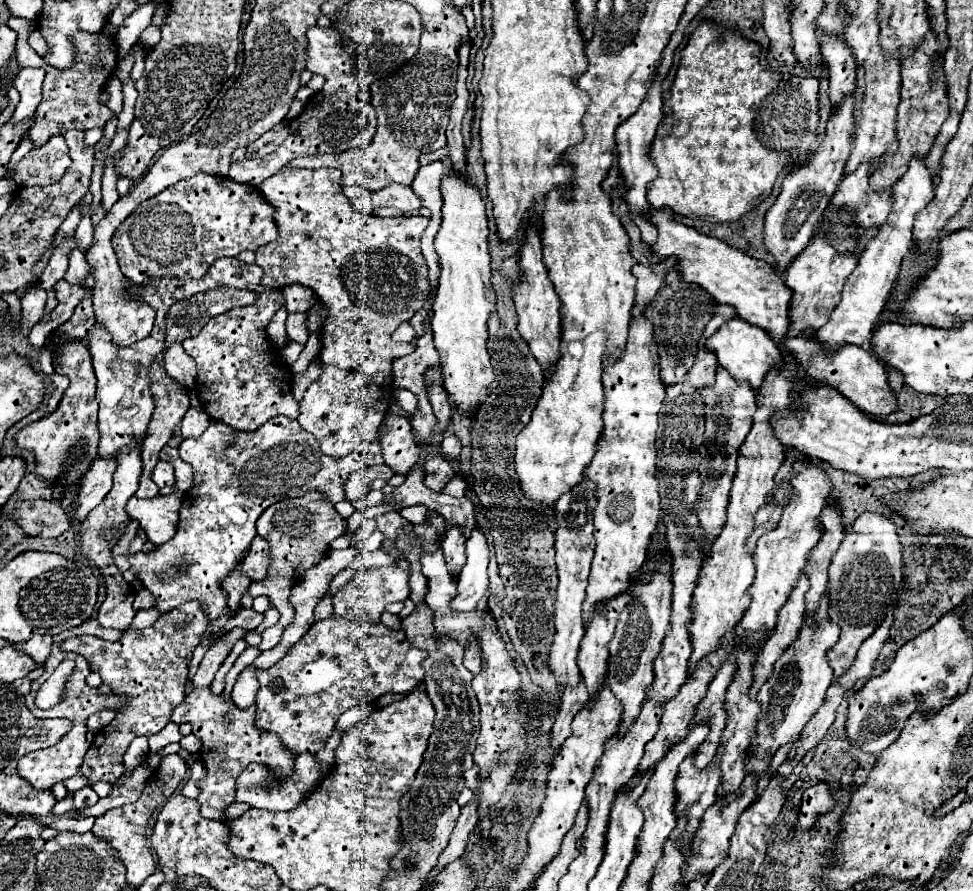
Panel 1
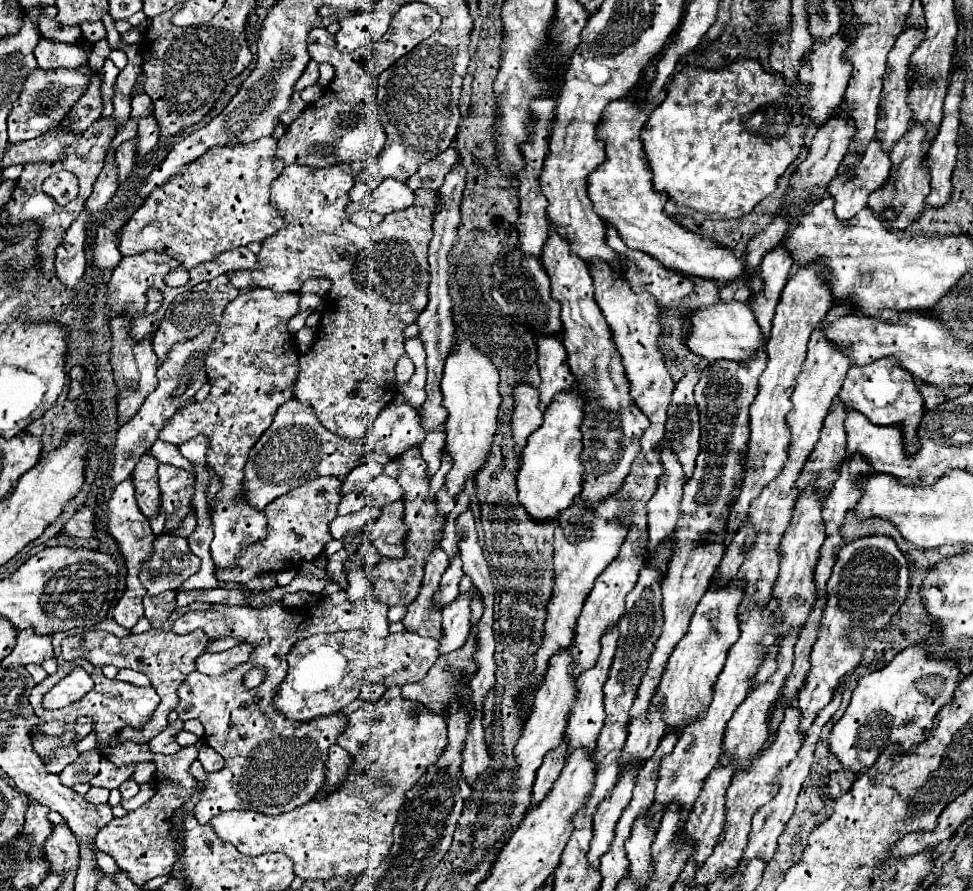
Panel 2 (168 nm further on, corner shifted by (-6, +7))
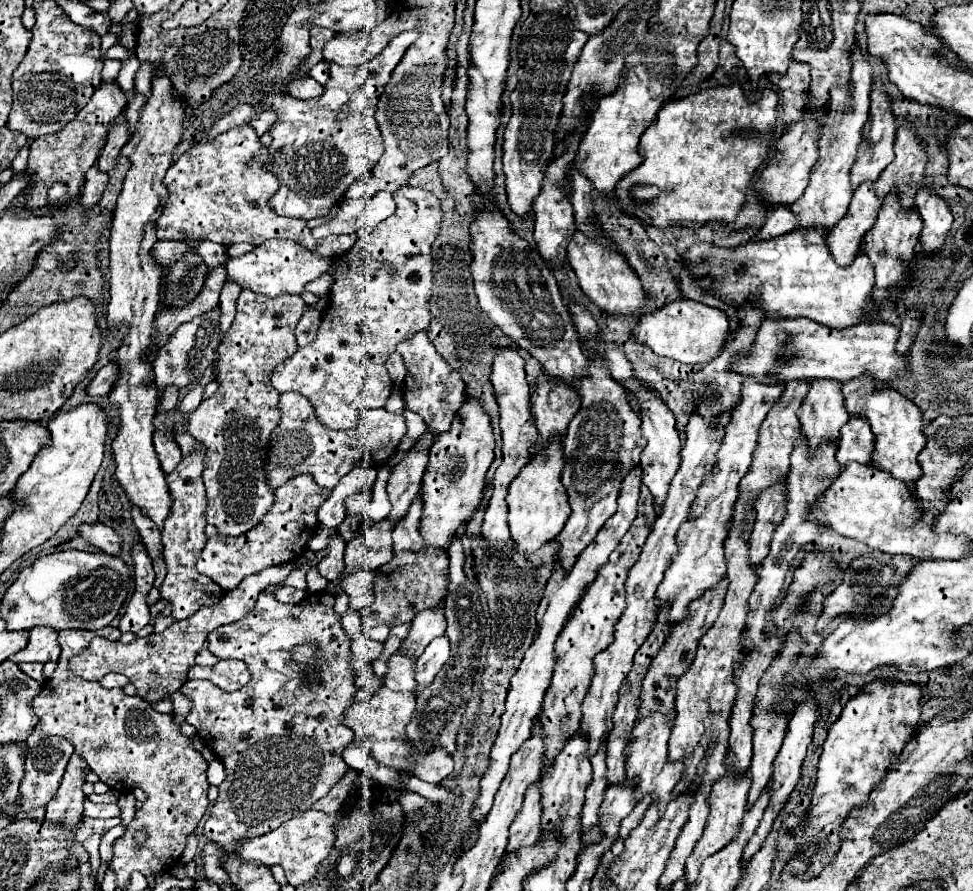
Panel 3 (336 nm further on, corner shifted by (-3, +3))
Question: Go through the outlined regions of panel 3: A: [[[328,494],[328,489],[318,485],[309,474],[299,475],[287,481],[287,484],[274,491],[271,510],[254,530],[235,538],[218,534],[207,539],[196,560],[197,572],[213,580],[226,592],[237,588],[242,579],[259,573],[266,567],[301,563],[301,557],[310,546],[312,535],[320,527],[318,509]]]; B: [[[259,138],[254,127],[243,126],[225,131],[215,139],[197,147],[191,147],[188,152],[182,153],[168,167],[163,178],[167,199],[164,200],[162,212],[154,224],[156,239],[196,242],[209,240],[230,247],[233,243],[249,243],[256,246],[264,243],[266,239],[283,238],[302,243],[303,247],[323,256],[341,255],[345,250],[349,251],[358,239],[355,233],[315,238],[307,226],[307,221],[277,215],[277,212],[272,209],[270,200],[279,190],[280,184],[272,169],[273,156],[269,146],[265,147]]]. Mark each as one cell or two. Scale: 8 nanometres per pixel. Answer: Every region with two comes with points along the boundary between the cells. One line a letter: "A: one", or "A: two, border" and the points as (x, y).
A: one
B: one

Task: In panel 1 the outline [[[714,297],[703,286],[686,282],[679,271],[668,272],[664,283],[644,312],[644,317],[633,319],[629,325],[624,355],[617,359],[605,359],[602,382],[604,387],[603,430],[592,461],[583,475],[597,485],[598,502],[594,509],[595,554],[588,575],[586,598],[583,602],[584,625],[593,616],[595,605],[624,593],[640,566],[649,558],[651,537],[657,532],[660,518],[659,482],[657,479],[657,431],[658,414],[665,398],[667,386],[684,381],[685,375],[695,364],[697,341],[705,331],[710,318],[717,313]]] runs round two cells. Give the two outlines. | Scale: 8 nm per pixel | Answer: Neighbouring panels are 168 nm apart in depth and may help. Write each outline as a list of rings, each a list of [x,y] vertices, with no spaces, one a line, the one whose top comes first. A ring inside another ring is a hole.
[[[679,271],[668,272],[660,290],[644,312],[644,317],[653,325],[659,376],[665,387],[684,381],[685,375],[692,369],[699,348],[697,341],[703,335],[704,327],[710,322],[710,318],[717,313],[718,306],[719,303],[716,303],[703,286],[686,282]]]
[[[646,317],[631,320],[624,355],[604,360],[603,430],[592,461],[583,472],[596,483],[598,498],[593,521],[595,554],[583,602],[584,625],[591,620],[595,605],[629,587],[640,566],[646,564],[644,558],[649,558],[651,537],[659,525],[657,431],[666,387],[660,380],[658,361],[653,325]]]

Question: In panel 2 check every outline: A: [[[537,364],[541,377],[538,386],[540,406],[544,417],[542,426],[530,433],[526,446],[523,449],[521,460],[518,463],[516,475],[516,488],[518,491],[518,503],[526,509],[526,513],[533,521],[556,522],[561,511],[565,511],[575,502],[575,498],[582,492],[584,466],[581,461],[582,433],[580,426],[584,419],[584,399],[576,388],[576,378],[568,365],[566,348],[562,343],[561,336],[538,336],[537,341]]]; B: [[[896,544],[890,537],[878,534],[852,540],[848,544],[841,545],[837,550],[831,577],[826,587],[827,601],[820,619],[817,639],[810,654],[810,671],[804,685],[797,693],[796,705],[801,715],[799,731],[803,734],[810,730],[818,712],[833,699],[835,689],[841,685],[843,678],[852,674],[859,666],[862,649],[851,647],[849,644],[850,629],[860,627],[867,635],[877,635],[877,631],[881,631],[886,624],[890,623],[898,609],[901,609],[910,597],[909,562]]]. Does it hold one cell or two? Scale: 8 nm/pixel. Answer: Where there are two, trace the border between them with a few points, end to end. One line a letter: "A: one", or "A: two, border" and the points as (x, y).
A: two, border (575, 387), (558, 392), (543, 409)
B: one

